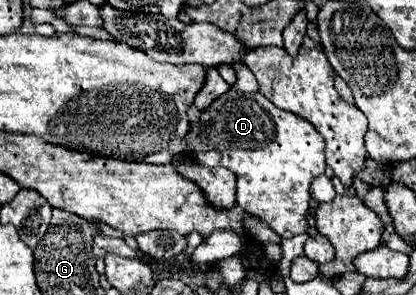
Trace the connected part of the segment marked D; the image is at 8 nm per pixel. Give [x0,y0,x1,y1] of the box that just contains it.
[171,87,325,239]

